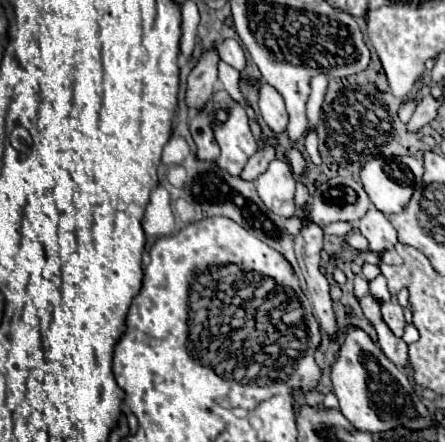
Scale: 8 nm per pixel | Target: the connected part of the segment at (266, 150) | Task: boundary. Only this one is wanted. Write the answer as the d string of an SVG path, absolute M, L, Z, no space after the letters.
M265 141L263 147L247 161L245 169L241 171L241 179L255 181L261 173L267 171L267 165L273 161L273 157L275 157L275 141Z

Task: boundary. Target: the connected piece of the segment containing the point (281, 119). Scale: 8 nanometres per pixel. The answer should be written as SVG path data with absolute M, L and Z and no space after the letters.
M263 83L259 89L259 115L269 125L273 135L281 135L287 129L285 103L273 87L267 87L267 83Z

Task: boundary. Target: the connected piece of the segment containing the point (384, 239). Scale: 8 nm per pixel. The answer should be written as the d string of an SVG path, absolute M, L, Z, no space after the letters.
M369 207L365 217L359 221L359 231L367 237L371 249L377 253L393 249L397 243L395 227L391 227L387 217L375 207Z

